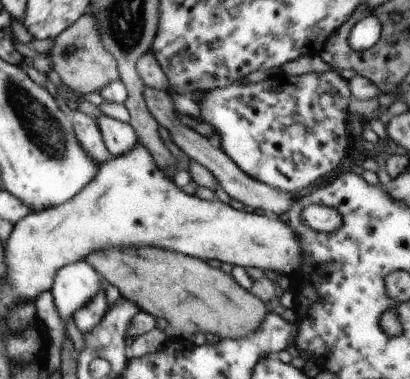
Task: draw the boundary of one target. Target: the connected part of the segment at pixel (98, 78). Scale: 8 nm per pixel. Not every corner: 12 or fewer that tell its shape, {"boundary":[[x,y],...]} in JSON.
{"boundary":[[90,10],[53,39],[51,68],[70,92],[119,79]]}

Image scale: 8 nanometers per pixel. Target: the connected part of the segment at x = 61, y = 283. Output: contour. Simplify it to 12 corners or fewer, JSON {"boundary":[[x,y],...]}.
{"boundary":[[83,259],[54,274],[60,318],[98,294],[97,270]]}

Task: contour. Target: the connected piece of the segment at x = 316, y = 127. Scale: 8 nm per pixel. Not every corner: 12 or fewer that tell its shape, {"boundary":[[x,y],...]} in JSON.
{"boundary":[[273,73],[203,94],[239,170],[294,193],[347,148],[347,82]]}

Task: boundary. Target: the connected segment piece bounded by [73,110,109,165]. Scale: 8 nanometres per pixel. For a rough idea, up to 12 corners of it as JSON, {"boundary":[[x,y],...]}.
{"boundary":[[75,110],[73,131],[83,152],[98,165],[107,160],[94,119]]}

